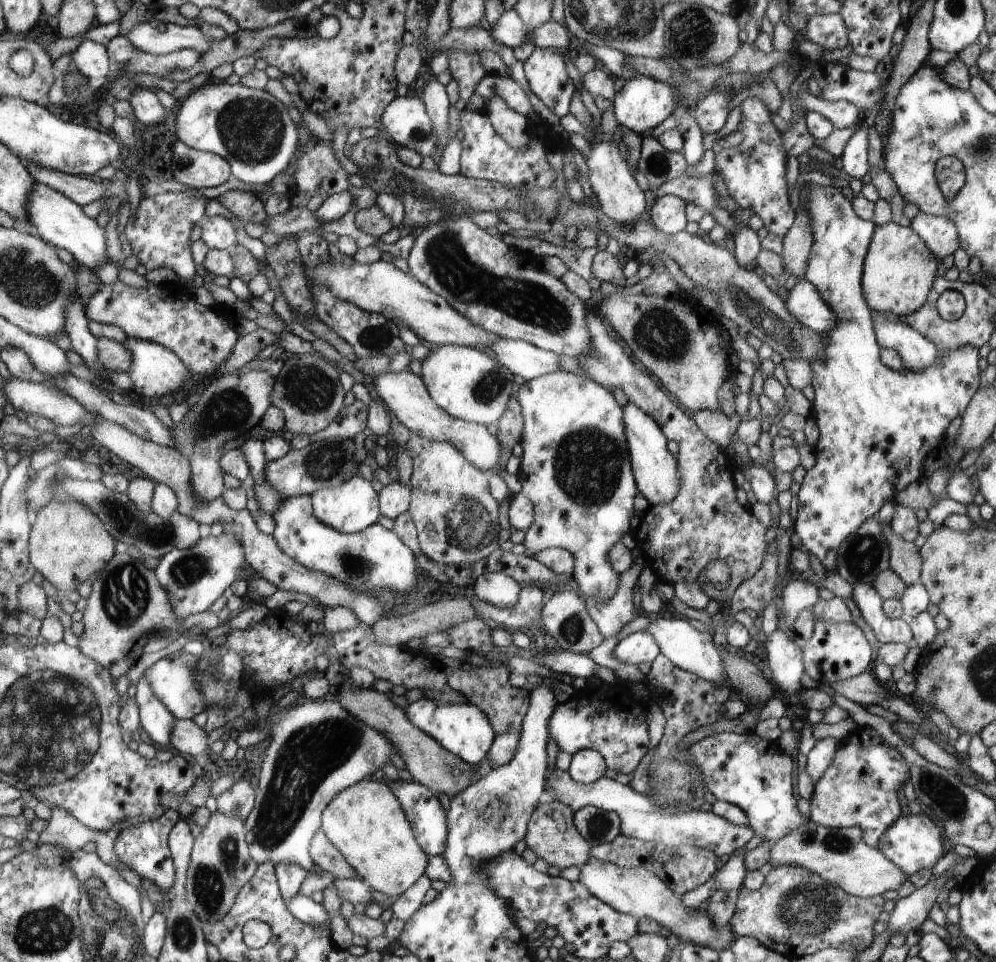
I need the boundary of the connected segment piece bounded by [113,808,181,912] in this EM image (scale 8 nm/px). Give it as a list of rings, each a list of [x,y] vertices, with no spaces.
[[[166,809],[164,815],[154,821],[147,821],[138,827],[129,827],[114,836],[114,849],[118,854],[118,860],[122,866],[128,866],[130,870],[136,871],[141,879],[154,881],[165,892],[165,902],[156,906],[156,910],[164,911],[172,898],[173,884],[176,882],[176,866],[173,856],[169,850],[169,833],[180,821],[181,817],[177,810]]]

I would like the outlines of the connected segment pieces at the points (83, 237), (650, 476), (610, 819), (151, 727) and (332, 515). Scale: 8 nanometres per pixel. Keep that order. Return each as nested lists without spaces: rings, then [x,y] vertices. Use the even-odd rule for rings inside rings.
[[[38,183],[34,186],[34,192],[30,194],[26,206],[28,206],[26,212],[30,214],[30,222],[37,228],[40,238],[56,249],[68,250],[78,264],[95,272],[97,267],[109,260],[105,229],[98,225],[94,218],[86,216],[81,206],[76,201],[70,200],[66,194]]]
[[[633,403],[626,406],[626,436],[629,452],[634,452],[636,483],[649,506],[668,504],[681,488],[679,462],[666,448],[668,440],[661,425]]]
[[[589,805],[574,813],[574,821],[576,828],[593,847],[610,843],[621,834],[619,817],[613,811]]]
[[[146,675],[138,680],[136,687],[138,691],[135,702],[139,709],[142,728],[156,746],[160,748],[167,746],[170,743],[173,723],[176,718],[159,699]]]
[[[359,474],[342,482],[342,485],[318,490],[311,495],[313,514],[326,525],[342,533],[358,533],[378,522],[381,515],[380,497],[374,491],[371,482]]]

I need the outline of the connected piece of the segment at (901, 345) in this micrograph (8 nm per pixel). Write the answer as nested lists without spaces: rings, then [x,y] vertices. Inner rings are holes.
[[[873,311],[872,322],[881,349],[898,352],[909,369],[929,368],[939,361],[942,351],[895,315]]]

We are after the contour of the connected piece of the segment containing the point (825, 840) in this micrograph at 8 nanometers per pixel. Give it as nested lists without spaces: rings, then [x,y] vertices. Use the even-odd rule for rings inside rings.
[[[808,822],[778,843],[771,843],[769,865],[776,867],[799,865],[818,873],[827,883],[843,888],[857,897],[882,896],[887,890],[898,890],[909,878],[902,869],[894,865],[876,847],[869,845],[857,827],[834,828]]]

